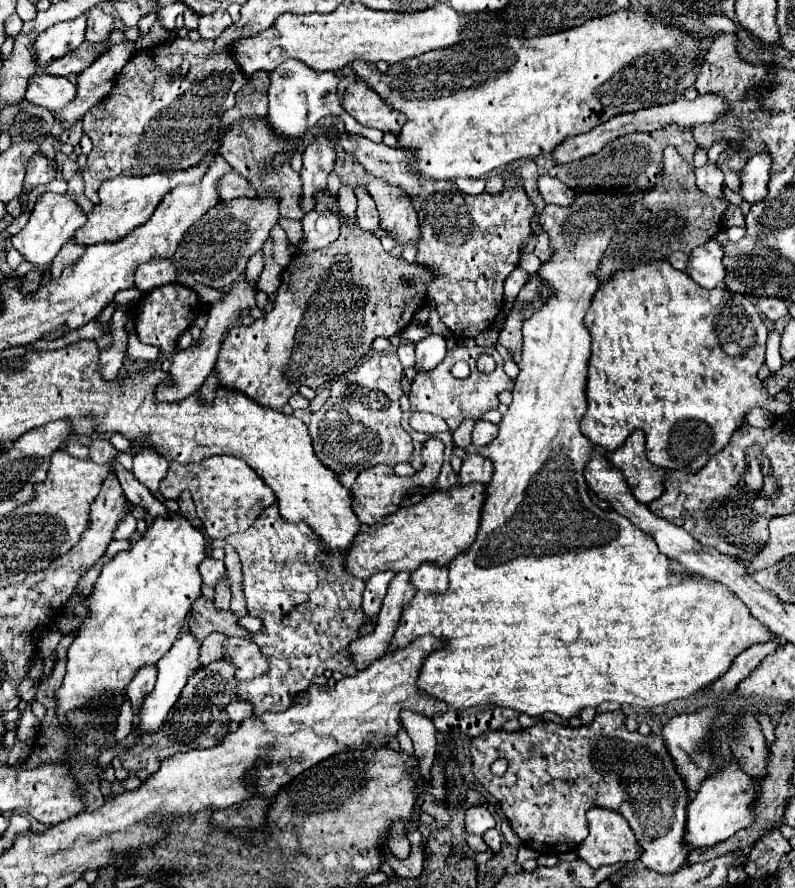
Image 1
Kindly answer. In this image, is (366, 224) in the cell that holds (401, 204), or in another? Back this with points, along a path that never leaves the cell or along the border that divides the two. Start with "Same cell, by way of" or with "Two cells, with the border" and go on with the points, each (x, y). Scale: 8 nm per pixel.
Two cells, with the border (366, 187), (369, 195), (375, 200), (375, 205), (379, 212), (380, 227)

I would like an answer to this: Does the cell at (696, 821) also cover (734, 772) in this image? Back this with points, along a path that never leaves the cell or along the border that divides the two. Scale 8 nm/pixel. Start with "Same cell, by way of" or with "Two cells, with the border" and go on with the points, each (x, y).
Same cell, by way of (715, 796)

